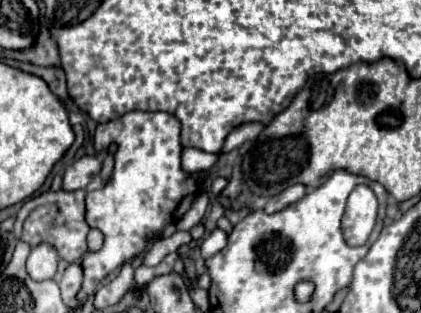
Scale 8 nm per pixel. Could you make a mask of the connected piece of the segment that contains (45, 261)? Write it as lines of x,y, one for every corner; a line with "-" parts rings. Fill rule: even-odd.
40,244
32,248
26,268
32,280
48,280
48,278
54,278
56,264
58,264
56,248
50,244

